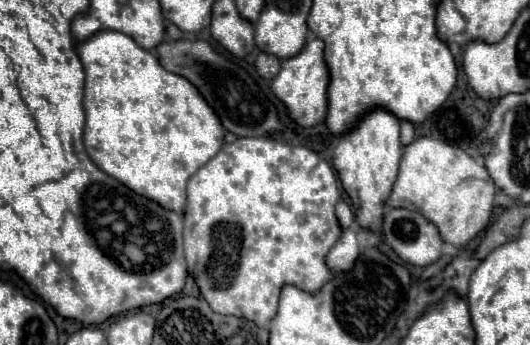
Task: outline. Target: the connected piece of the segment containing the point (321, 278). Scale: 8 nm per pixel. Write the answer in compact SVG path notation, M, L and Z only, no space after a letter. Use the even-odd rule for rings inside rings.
M238 138L232 144L224 144L220 152L204 164L188 180L186 190L184 254L188 274L196 280L200 296L214 312L268 328L278 310L280 290L286 284L314 294L332 280L334 272L326 264L326 254L342 234L334 216L340 192L332 166L314 150L276 138Z

